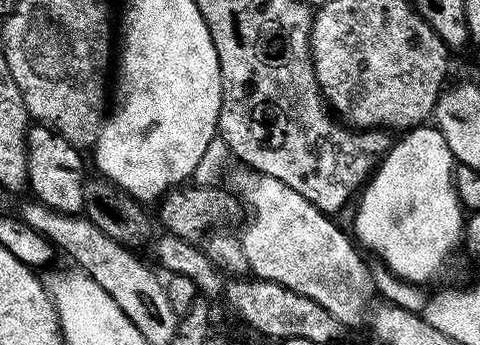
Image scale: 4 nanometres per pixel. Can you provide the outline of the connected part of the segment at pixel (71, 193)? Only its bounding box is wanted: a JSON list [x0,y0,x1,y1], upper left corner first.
[28,125,86,215]

